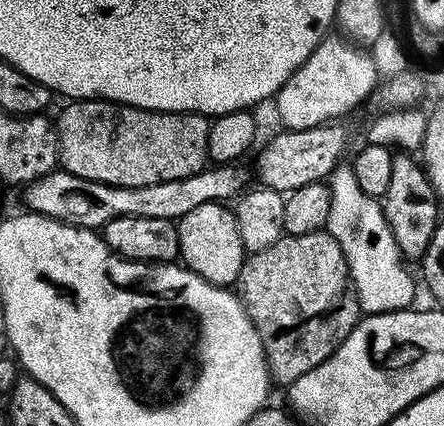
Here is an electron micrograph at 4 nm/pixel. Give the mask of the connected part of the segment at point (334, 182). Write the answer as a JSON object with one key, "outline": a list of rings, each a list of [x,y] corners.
{"outline":[[[342,163],[330,174],[328,184],[332,191],[332,211],[328,215],[326,229],[340,243],[340,251],[344,251],[344,259],[350,268],[350,279],[354,282],[354,290],[358,292],[358,304],[363,314],[396,312],[410,308],[415,287],[415,278],[410,278],[407,262],[400,247],[396,247],[396,239],[392,239],[392,231],[388,227],[388,219],[384,219],[379,198],[364,195],[360,191],[360,183],[356,183],[356,175],[349,164]]]}

